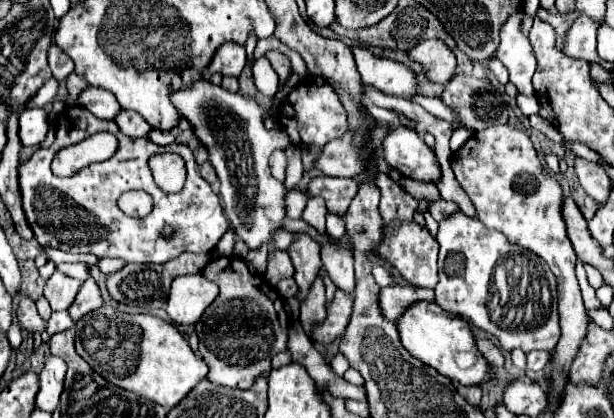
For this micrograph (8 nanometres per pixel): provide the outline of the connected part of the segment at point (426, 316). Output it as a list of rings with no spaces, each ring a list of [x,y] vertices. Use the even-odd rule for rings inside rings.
[[[417,302],[409,306],[401,320],[397,320],[397,328],[405,350],[427,366],[435,368],[439,374],[445,374],[449,380],[463,386],[479,386],[495,378],[493,368],[477,350],[469,322],[457,316],[449,318],[449,314],[445,314],[445,310],[441,310],[441,306],[437,306],[435,302]]]

